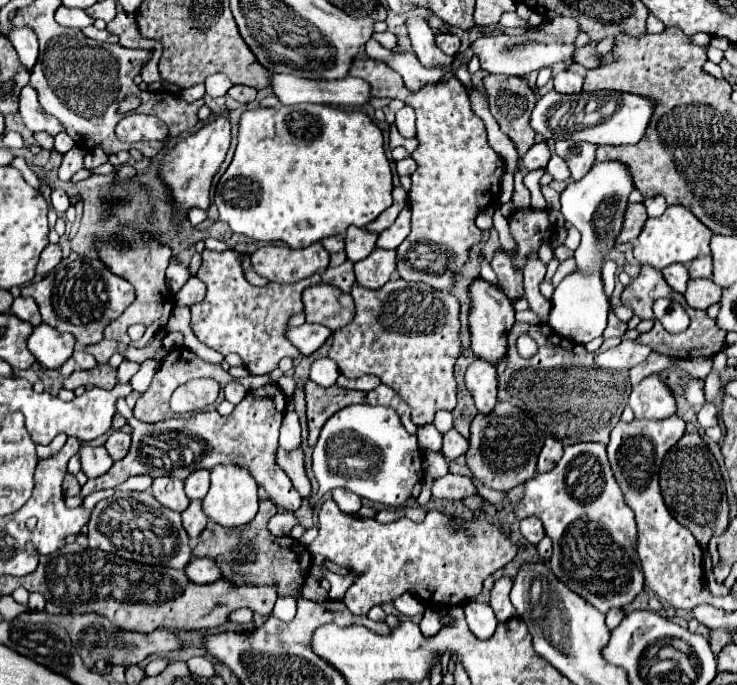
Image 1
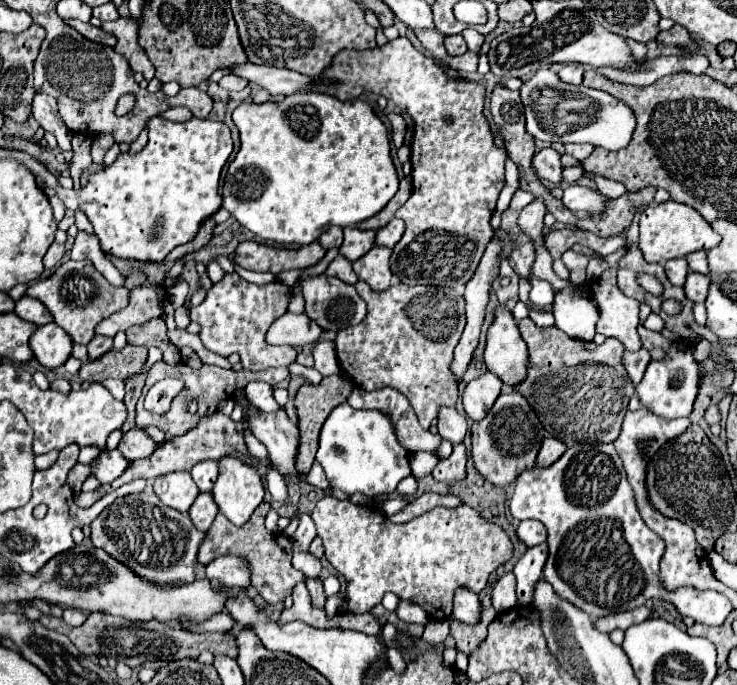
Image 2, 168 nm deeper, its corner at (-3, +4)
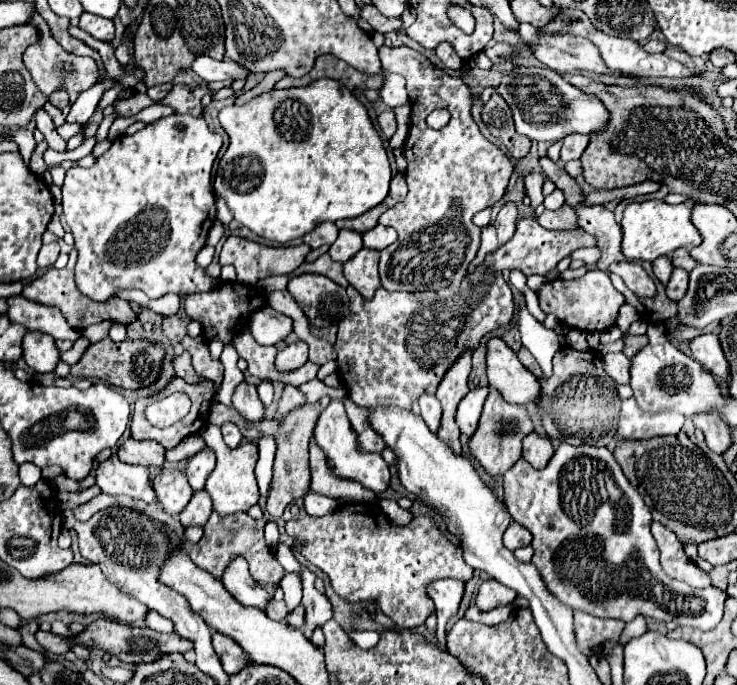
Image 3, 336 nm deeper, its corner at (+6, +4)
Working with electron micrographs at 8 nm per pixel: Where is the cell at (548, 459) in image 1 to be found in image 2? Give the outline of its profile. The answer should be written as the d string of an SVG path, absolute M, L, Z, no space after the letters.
M545 438L543 444L541 444L541 450L539 450L539 456L537 456L537 466L549 466L553 464L555 460L561 458L561 454L565 452L565 444L557 438Z

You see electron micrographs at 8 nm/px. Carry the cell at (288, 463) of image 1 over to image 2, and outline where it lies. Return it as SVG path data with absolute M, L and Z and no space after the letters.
M283 408L277 412L263 412L257 410L249 416L249 426L255 438L267 446L271 462L279 466L283 474L299 476L295 470L295 456L297 456L297 440L299 430L293 422L289 422Z

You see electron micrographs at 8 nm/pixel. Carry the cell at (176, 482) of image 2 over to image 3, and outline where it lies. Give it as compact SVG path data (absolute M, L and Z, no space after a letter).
M162 470L152 480L152 488L168 514L180 514L192 498L192 488L182 470Z

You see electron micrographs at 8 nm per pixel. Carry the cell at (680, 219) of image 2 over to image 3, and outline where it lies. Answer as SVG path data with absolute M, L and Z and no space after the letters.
M644 200L644 202L632 202L624 210L622 218L622 252L628 260L656 260L658 256L670 254L678 248L694 248L702 244L702 236L692 224L692 204L682 202L676 206L670 206L662 200Z

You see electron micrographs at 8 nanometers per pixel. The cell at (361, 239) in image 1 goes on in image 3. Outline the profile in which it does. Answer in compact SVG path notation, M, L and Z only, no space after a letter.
M340 230L338 238L336 238L336 242L330 246L328 254L330 254L332 260L336 260L336 262L346 262L346 260L350 260L360 248L362 248L362 236L360 236L360 232Z

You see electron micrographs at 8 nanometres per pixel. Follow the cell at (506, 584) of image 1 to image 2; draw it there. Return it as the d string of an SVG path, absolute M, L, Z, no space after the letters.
M509 572L509 574L503 574L495 586L493 586L493 592L491 592L491 600L493 600L493 608L501 614L501 612L507 612L511 608L517 606L517 596L515 596L515 574Z

